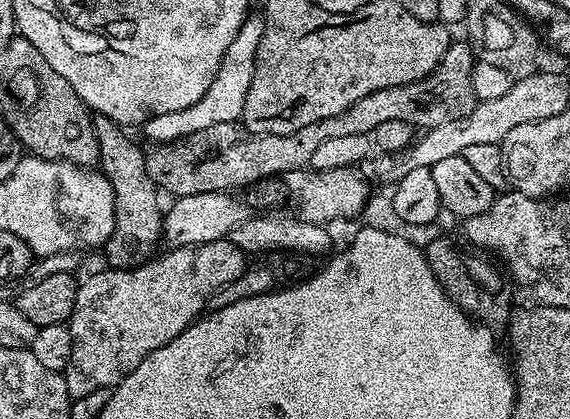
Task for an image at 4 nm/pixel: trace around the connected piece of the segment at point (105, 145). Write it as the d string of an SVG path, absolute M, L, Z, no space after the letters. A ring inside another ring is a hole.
M100 116L93 119L93 131L99 144L100 173L108 178L111 188L115 192L115 228L113 234L103 247L103 253L107 258L106 265L114 270L131 270L135 266L141 266L144 262L150 261L158 253L157 241L160 243L163 238L164 213L163 205L159 202L160 193L150 173L146 168L146 151L129 138L124 129L112 122L110 118Z

